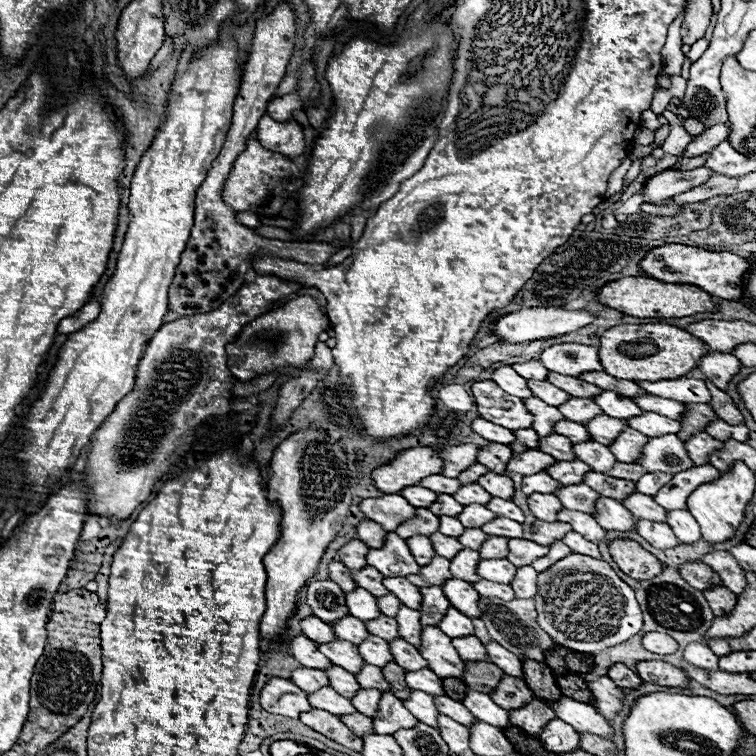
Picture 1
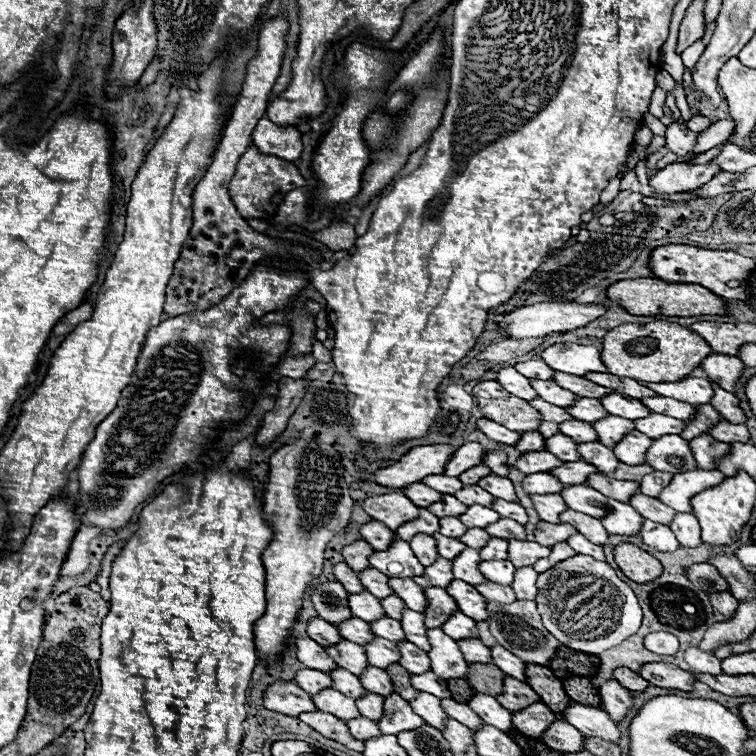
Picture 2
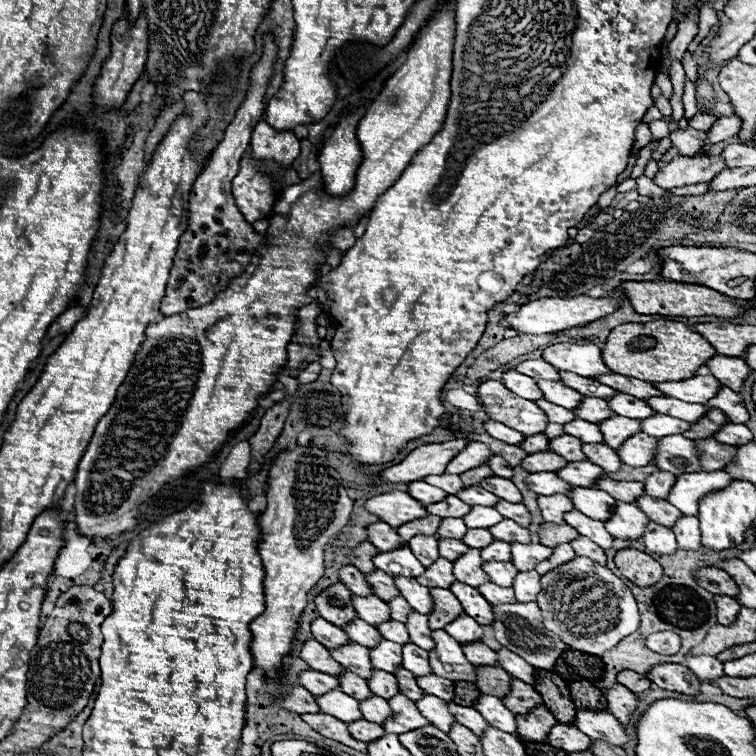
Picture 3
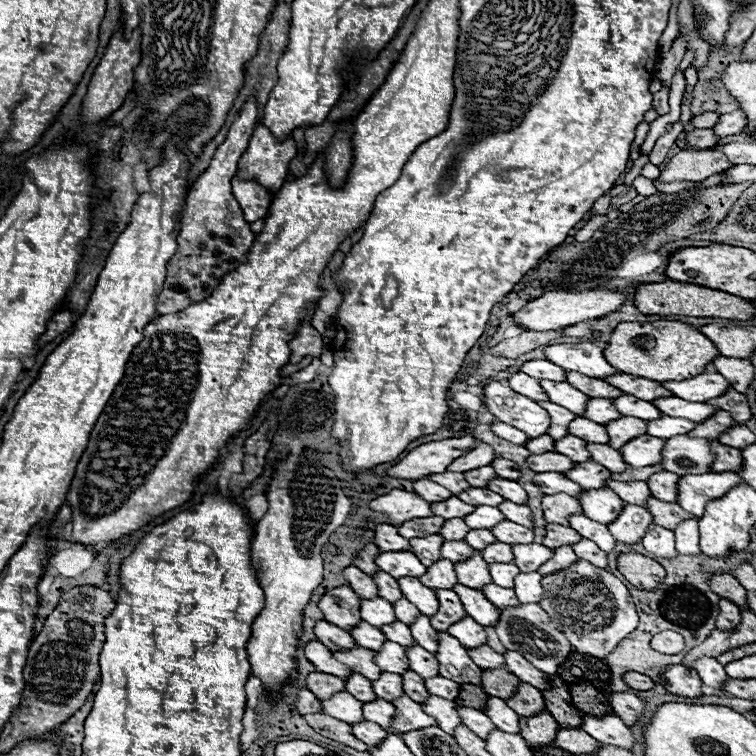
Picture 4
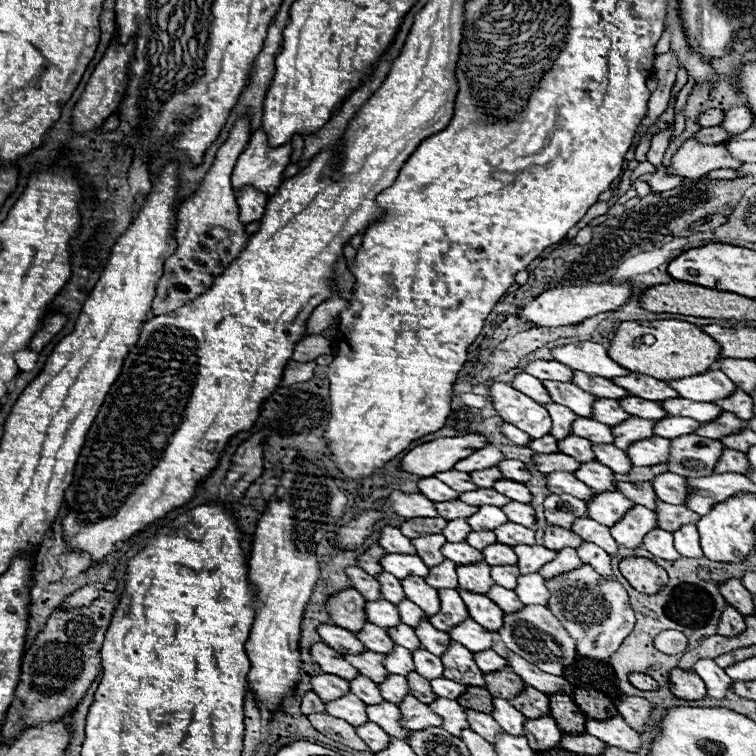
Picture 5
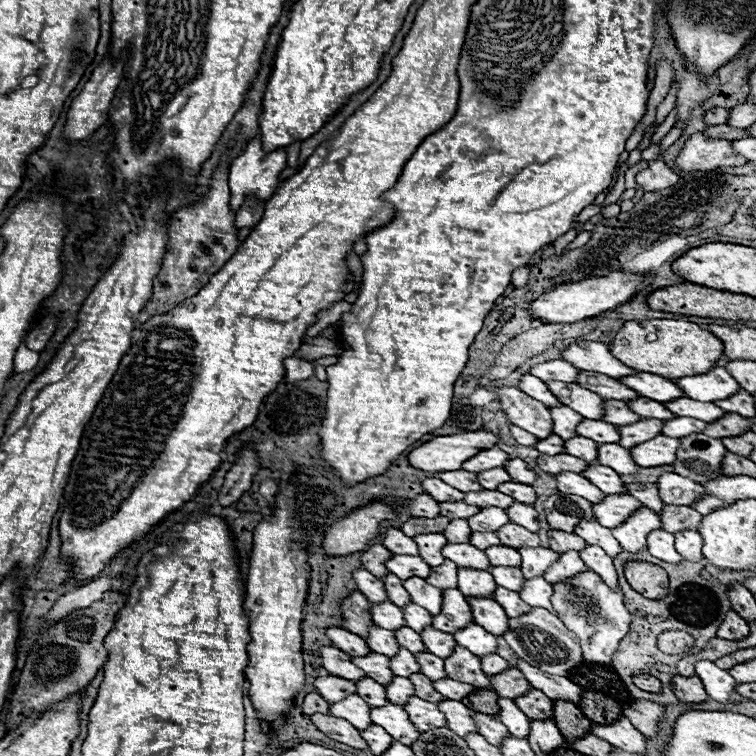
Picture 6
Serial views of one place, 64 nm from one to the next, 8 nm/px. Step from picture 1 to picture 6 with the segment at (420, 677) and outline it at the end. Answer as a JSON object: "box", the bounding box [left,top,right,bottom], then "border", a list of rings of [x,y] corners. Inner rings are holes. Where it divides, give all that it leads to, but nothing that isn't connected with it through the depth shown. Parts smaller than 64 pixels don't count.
{"box":[434,678,474,700],"border":[[[450,678],[436,680],[434,688],[444,698],[452,698],[452,700],[460,700],[460,698],[464,698],[464,694],[468,694],[468,690],[474,690],[470,684],[462,684],[462,682],[456,682],[456,680],[450,680]]]}

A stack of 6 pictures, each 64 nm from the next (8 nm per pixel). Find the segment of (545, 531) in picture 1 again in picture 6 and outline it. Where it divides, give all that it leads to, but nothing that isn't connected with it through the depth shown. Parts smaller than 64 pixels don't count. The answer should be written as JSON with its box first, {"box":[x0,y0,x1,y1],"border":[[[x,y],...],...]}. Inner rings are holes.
{"box":[548,530,586,554],"border":[[[550,530],[548,532],[548,544],[550,544],[550,550],[562,554],[564,550],[582,550],[586,546],[586,542],[576,536],[574,532],[562,532],[562,530]]]}

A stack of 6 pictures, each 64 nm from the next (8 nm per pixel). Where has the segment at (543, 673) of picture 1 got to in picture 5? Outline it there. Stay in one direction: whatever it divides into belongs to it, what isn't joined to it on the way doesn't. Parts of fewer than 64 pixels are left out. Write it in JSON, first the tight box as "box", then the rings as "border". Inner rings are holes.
{"box":[550,694,586,734],"border":[[[550,694],[550,714],[558,722],[562,732],[574,732],[582,734],[584,732],[584,722],[586,716],[578,710],[578,706],[572,702],[568,694]]]}

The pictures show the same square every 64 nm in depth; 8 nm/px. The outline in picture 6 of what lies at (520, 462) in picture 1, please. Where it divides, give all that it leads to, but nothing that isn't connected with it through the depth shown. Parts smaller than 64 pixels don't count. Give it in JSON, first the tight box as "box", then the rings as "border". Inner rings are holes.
{"box":[538,454,588,474],"border":[[[556,454],[556,456],[540,456],[538,466],[548,472],[548,474],[558,474],[558,472],[584,472],[588,462],[580,462],[580,458],[572,458],[570,454]]]}

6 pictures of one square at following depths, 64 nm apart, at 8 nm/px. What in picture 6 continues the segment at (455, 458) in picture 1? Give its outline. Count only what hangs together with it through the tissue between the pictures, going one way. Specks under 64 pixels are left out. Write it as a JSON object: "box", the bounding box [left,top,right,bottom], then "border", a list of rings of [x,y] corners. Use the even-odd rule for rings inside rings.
{"box":[462,446,510,472],"border":[[[494,446],[494,448],[488,448],[488,450],[480,450],[474,458],[468,458],[462,464],[462,470],[484,472],[484,470],[492,470],[492,468],[504,466],[508,460],[510,460],[508,454],[504,454],[498,446]]]}

